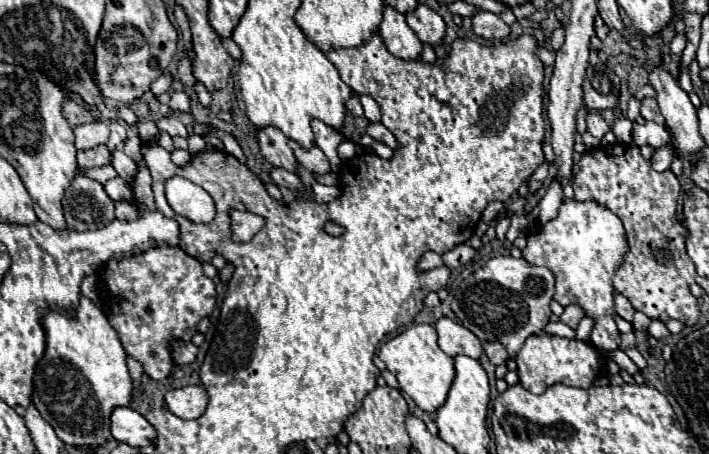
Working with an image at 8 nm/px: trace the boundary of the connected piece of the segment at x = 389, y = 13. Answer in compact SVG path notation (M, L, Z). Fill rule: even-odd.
M385 5L383 9L383 21L379 25L379 33L387 45L387 49L401 59L415 59L421 55L423 43L415 35L415 31L407 25L405 15L393 9L391 5Z

